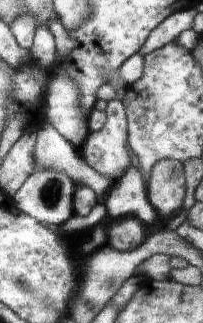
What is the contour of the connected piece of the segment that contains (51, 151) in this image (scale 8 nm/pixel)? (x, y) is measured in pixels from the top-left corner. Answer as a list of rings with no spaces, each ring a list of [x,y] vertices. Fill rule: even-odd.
[[[50,123],[37,133],[36,147],[33,155],[36,168],[50,168],[66,172],[78,186],[89,188],[95,193],[98,203],[106,203],[106,195],[112,189],[111,178],[100,175],[80,157],[74,145],[65,141],[59,131]]]

